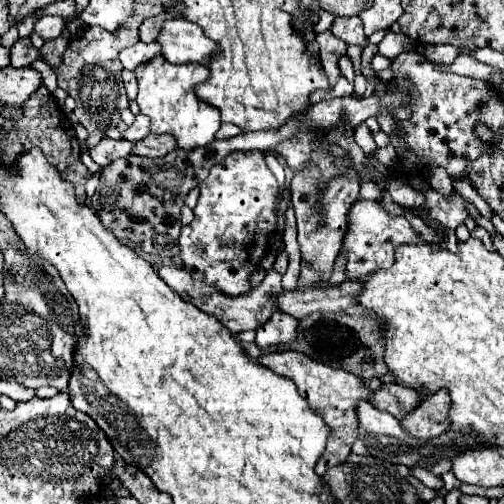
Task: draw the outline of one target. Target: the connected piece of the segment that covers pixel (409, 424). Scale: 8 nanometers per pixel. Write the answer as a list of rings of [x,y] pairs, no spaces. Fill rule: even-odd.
[[[441,388],[437,394],[423,398],[423,402],[407,414],[401,424],[409,434],[419,438],[421,442],[429,442],[441,432],[449,430],[449,392]]]

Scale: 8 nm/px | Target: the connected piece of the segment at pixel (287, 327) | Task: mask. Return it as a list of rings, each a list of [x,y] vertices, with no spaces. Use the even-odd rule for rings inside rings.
[[[285,312],[273,314],[271,320],[257,330],[255,342],[259,348],[267,348],[273,344],[291,344],[293,338],[297,336],[297,324],[299,324],[297,318]]]

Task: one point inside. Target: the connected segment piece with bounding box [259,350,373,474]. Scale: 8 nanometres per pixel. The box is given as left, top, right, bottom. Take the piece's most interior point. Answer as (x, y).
(333, 393)

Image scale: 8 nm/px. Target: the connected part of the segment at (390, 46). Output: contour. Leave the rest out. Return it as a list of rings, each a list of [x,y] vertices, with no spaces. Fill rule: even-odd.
[[[387,32],[387,36],[379,42],[379,50],[377,54],[381,56],[387,56],[387,58],[397,58],[401,52],[407,52],[407,50],[413,50],[413,40],[407,38],[405,34],[395,34],[395,32]]]

